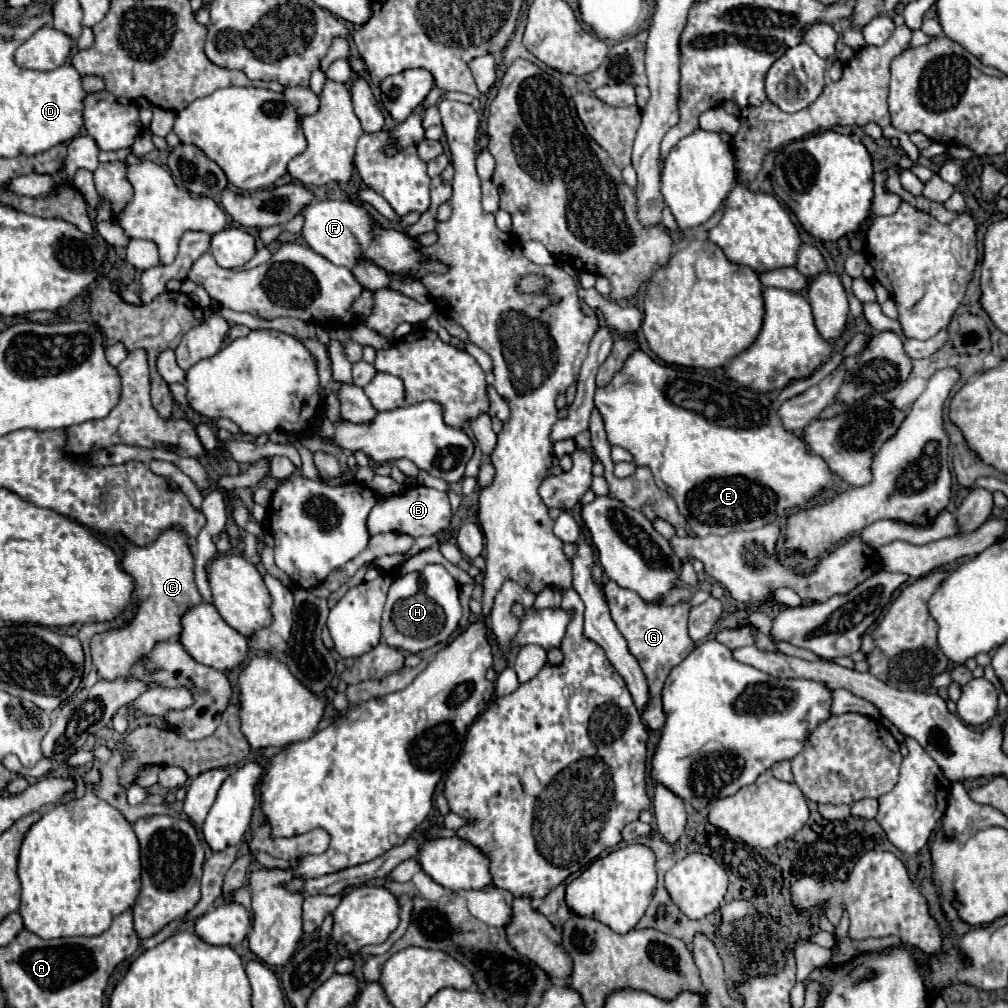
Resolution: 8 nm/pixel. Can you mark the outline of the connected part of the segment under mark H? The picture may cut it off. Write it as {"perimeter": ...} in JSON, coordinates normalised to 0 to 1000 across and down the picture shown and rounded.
{"perimeter":[[[423,561],[421,566],[411,566],[393,572],[379,610],[379,636],[387,642],[401,644],[405,648],[417,648],[435,638],[442,638],[454,624],[458,602],[454,594],[454,578],[438,561]]]}

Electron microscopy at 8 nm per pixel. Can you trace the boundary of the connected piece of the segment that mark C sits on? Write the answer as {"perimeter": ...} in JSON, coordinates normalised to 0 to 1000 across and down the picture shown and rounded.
{"perimeter":[[[177,523],[163,525],[157,535],[145,543],[127,539],[119,563],[135,578],[133,592],[137,596],[137,604],[127,620],[91,632],[91,656],[101,674],[129,674],[131,660],[149,648],[155,638],[177,634],[179,612],[187,602],[200,598],[192,578],[192,551],[187,541],[187,531]]]}

